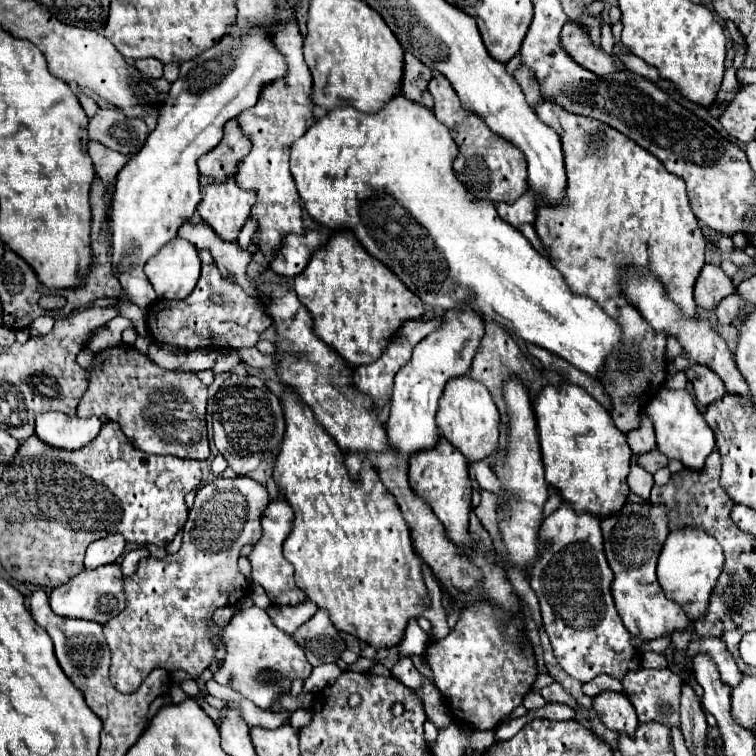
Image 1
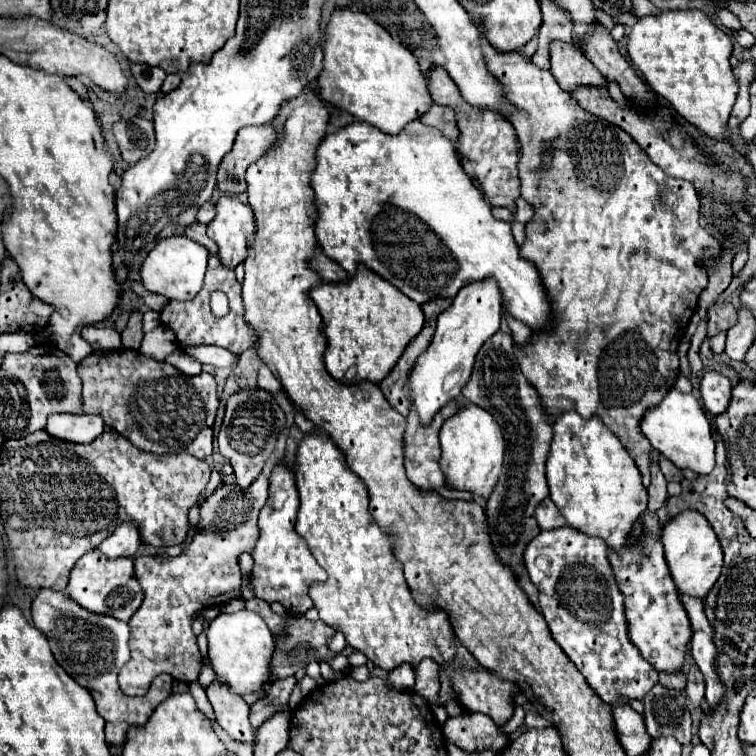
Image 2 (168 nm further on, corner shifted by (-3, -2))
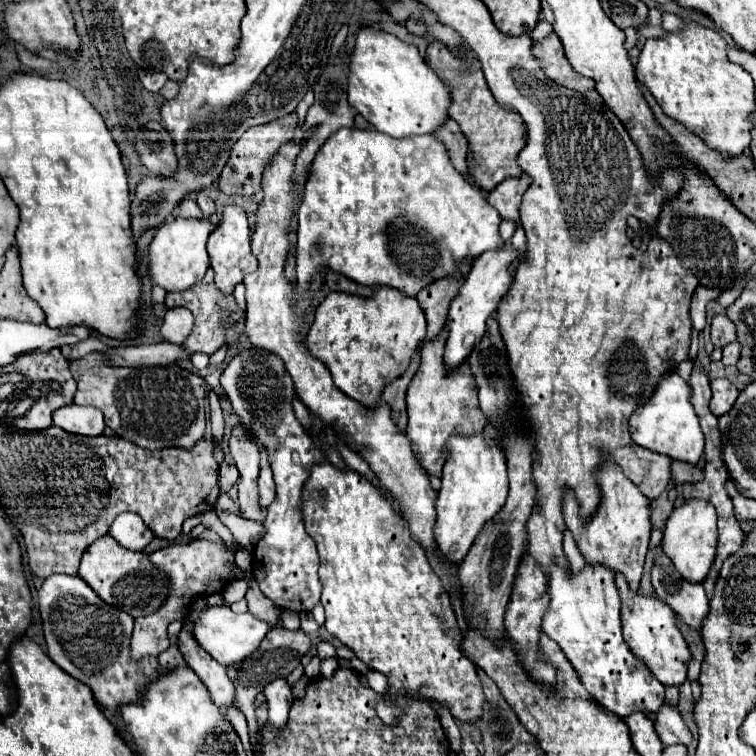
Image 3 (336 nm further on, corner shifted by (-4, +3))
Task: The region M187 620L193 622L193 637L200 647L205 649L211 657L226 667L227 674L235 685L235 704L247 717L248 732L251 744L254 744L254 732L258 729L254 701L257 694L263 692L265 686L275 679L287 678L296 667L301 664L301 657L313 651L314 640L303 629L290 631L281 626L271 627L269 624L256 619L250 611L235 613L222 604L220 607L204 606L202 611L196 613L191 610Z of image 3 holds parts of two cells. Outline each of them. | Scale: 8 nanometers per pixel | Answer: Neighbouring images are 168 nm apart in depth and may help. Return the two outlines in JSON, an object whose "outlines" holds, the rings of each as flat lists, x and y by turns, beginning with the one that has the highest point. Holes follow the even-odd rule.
{"outlines":[[[222,604,220,607,204,606,199,613,191,610,187,620,193,622,192,635,200,647,226,668,239,667,244,659,250,658,271,629,269,624,256,619,249,610,244,613,235,613,226,604]],[[279,625,271,627,267,632,267,636,259,644,259,648,253,652,250,658,244,659,239,667,226,668,227,674,230,675,231,681,235,685,235,704,247,717,248,732,252,745,254,744,254,732,258,729,254,711,254,701,257,694,263,692,265,686,275,679,287,678,296,667,300,666,301,657,307,655,307,652,313,651,314,641,311,644,311,640,314,640,313,637,305,633,301,628,290,631]]]}

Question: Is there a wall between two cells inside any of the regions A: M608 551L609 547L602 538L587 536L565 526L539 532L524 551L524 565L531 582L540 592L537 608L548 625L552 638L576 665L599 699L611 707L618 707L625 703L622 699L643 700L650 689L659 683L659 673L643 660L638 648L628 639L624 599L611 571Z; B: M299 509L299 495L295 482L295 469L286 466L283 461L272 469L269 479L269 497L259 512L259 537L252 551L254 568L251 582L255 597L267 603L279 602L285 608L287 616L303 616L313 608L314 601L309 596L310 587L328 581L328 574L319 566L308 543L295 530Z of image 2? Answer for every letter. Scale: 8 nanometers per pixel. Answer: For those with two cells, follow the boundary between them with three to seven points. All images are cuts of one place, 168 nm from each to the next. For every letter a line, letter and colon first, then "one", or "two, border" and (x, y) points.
A: one
B: one

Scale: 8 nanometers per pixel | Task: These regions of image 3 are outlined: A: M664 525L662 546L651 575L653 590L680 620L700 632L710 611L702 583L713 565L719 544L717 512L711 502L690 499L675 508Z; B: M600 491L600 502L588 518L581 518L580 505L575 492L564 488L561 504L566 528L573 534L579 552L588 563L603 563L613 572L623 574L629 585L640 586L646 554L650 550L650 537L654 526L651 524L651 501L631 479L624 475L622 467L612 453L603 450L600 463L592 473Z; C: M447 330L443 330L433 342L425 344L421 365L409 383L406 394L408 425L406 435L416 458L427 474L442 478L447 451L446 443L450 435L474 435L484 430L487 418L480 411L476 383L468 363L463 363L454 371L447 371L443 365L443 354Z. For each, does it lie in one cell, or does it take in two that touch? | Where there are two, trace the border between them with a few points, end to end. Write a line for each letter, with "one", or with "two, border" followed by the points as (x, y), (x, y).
A: two, border (660, 551), (664, 553), (674, 568), (684, 578), (691, 583), (701, 584)
B: one
C: one

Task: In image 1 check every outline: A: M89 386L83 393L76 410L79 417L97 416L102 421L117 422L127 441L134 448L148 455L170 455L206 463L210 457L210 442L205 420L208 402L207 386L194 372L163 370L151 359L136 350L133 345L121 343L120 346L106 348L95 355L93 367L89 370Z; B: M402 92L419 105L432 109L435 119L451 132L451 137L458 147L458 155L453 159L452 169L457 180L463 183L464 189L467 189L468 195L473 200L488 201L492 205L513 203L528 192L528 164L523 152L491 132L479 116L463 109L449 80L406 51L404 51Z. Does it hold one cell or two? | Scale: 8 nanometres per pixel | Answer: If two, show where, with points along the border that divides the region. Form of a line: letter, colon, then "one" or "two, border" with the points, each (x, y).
A: one
B: two, border (435, 72), (428, 81), (427, 87), (433, 100), (432, 109)

